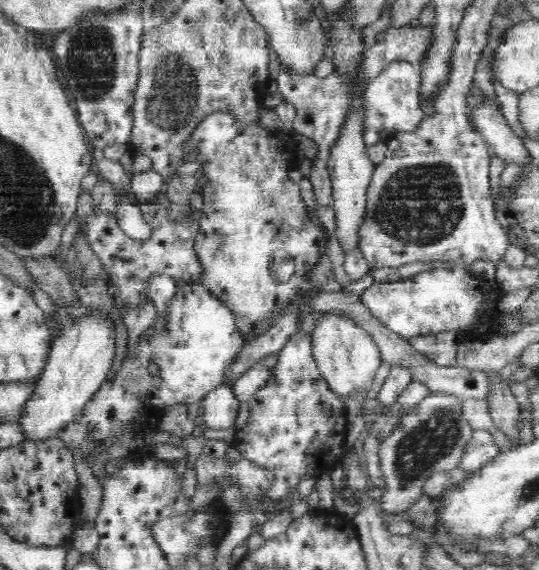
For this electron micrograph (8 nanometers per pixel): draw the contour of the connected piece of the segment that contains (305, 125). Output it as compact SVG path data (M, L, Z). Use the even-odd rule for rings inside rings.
M279 69L275 72L274 79L284 100L295 105L297 116L291 123L292 130L296 134L303 134L303 136L311 138L317 144L317 154L315 154L311 168L309 168L309 179L313 185L316 202L324 205L329 204L332 201L332 182L328 167L330 150L344 115L348 91L346 91L344 83L341 83L342 80L333 74L327 78L317 78L315 75L291 77Z

